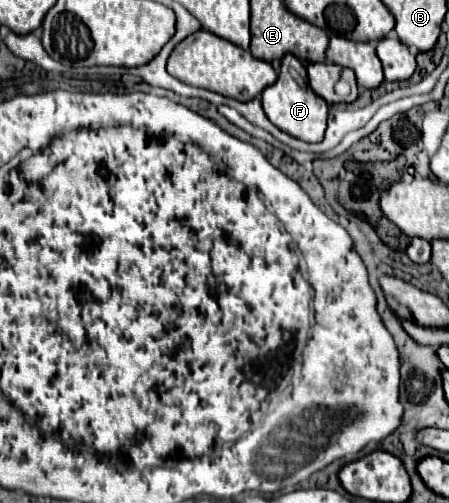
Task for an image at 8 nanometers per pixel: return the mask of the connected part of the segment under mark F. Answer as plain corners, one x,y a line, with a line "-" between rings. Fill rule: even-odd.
288,53
283,57
283,61
286,61
288,69
281,69
277,81
273,85
265,87
265,91
261,93
261,97
263,97
263,111
271,119
273,125
277,125
279,129
287,131
289,135
293,135
297,139
303,139
307,143
319,143
319,141
323,141
323,135
325,135
325,129
327,129
329,105
319,95
315,95
311,89
307,89
307,91
301,89
295,83
295,79
289,75
296,74
298,82
303,82
301,74
304,76
306,69
297,57

